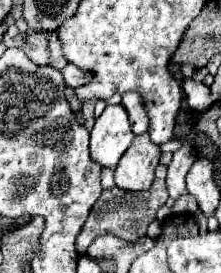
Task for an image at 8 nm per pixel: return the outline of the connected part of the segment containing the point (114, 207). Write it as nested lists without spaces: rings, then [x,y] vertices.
[[[162,164],[156,168],[156,178],[154,178],[154,184],[150,186],[150,190],[144,190],[144,192],[128,192],[128,190],[122,190],[122,188],[104,190],[102,196],[96,200],[82,232],[78,234],[78,240],[76,240],[78,254],[86,254],[86,248],[90,246],[90,242],[94,238],[98,238],[100,234],[114,234],[114,236],[128,240],[128,242],[136,242],[138,238],[146,236],[148,224],[156,218],[158,208],[162,204],[166,204],[166,200],[168,200],[166,166],[162,166]]]

